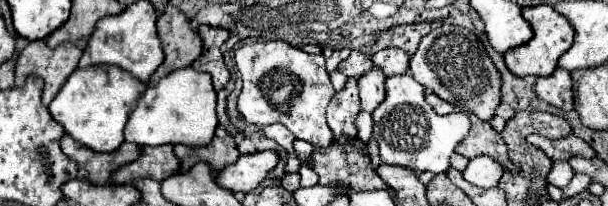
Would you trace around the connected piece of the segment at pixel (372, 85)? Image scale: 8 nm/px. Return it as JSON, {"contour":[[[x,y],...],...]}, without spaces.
{"contour":[[[373,67],[365,77],[359,79],[359,97],[361,97],[361,107],[365,111],[373,111],[385,97],[385,73],[381,69]]]}

